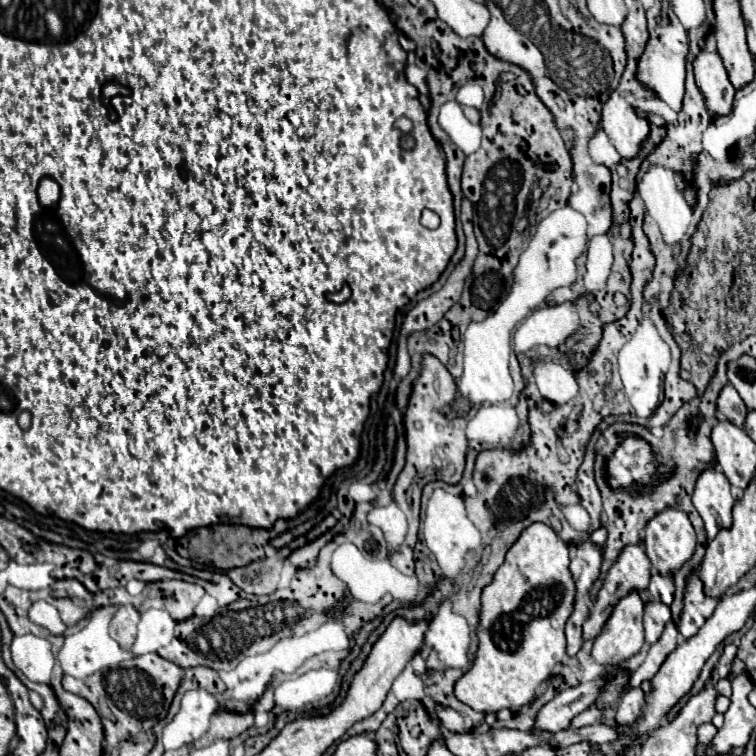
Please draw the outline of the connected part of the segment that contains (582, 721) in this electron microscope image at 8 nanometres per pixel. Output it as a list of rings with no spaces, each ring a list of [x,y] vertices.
[[[590,706],[590,708],[586,708],[582,714],[578,714],[578,716],[572,720],[572,726],[574,726],[574,728],[592,726],[592,724],[600,722],[602,718],[604,718],[604,710],[598,708],[598,706]]]

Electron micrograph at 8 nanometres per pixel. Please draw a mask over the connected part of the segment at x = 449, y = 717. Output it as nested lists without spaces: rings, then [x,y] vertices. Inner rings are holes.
[[[436,708],[436,714],[438,714],[442,726],[444,726],[448,732],[454,732],[454,734],[468,732],[464,718],[462,718],[456,710],[452,710],[452,708]]]

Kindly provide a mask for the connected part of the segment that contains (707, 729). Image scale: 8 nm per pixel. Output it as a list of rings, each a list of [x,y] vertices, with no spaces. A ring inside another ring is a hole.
[[[706,722],[706,724],[702,724],[702,726],[698,728],[698,742],[700,742],[700,744],[704,744],[706,748],[710,748],[710,744],[712,744],[712,738],[716,736],[716,732],[718,732],[718,728],[716,728],[712,722]]]

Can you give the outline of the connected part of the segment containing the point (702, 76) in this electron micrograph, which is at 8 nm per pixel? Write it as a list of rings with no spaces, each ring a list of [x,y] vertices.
[[[702,50],[694,60],[694,76],[696,86],[704,96],[704,104],[712,116],[724,116],[732,110],[734,88],[728,84],[728,74],[724,72],[724,64],[716,52]]]

